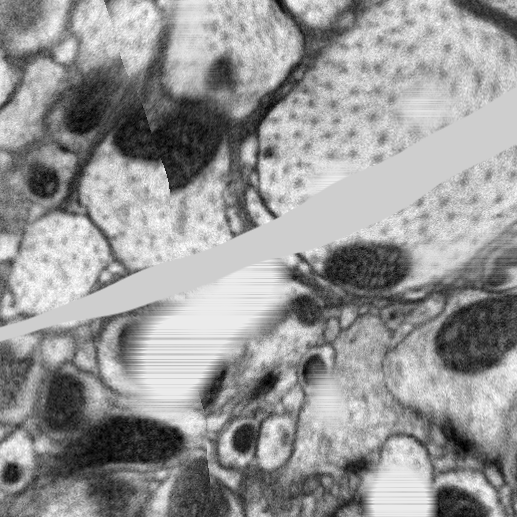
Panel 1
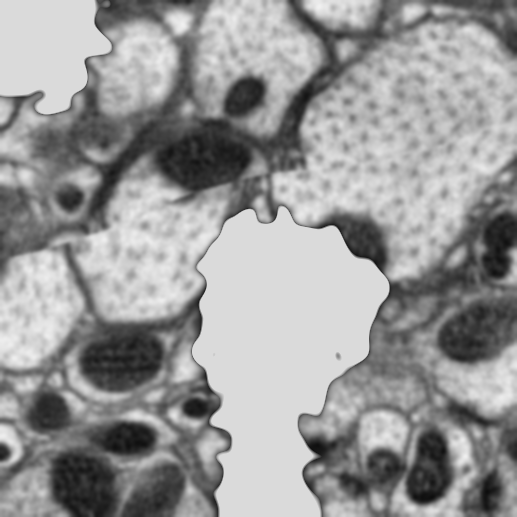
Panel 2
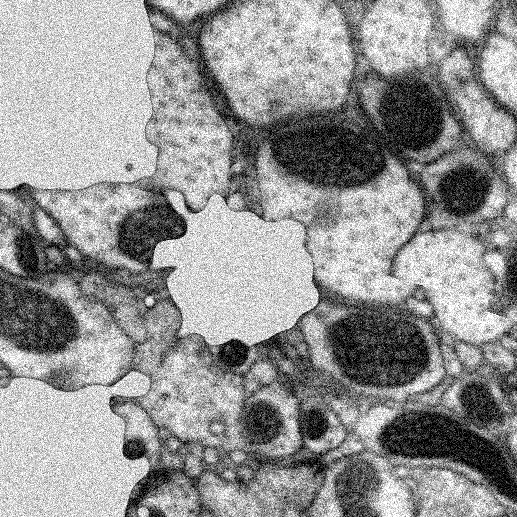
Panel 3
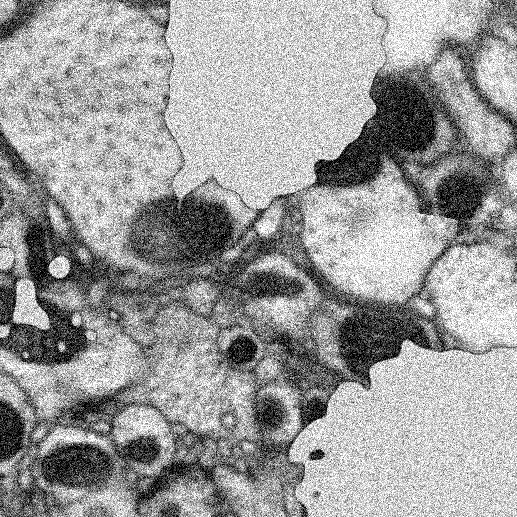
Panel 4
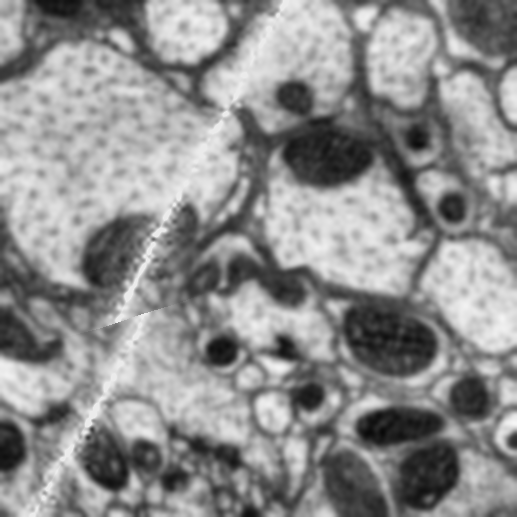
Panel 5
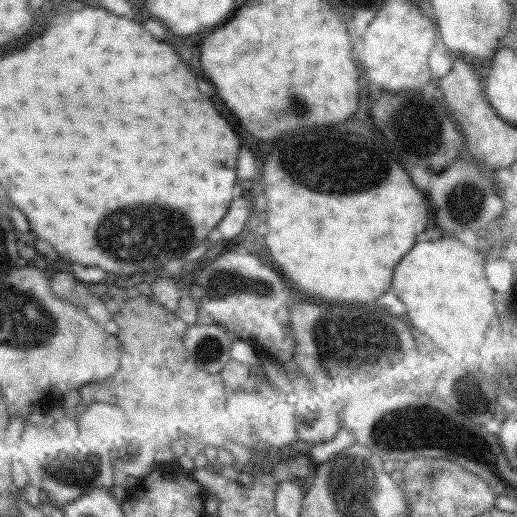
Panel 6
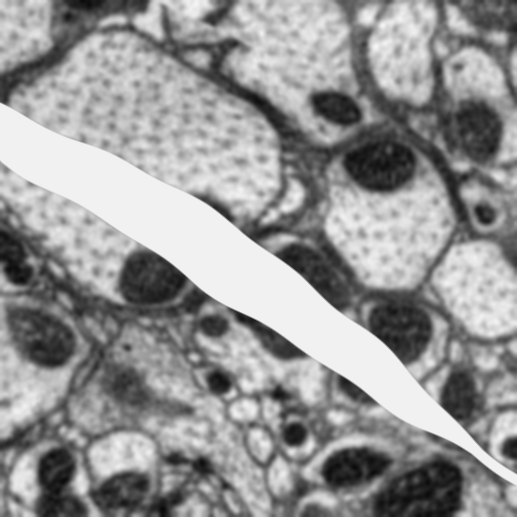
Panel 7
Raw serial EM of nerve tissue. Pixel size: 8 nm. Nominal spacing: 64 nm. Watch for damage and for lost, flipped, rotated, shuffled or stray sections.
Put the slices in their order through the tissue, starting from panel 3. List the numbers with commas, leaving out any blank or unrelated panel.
3, 4, 6, 1, 5, 2, 7

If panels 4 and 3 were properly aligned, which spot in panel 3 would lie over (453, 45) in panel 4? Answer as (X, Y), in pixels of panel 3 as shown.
(462, 46)

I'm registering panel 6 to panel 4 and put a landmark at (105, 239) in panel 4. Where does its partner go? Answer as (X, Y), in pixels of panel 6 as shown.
(69, 237)

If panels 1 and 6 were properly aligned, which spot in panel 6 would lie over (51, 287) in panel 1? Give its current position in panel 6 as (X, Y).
(452, 320)

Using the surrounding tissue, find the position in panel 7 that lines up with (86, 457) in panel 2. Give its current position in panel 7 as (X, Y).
(413, 472)

